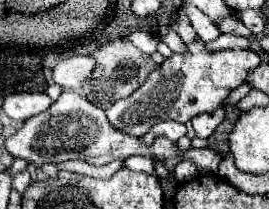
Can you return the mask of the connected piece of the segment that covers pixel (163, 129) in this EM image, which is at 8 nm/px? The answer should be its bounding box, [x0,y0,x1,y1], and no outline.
[144,120,186,144]

